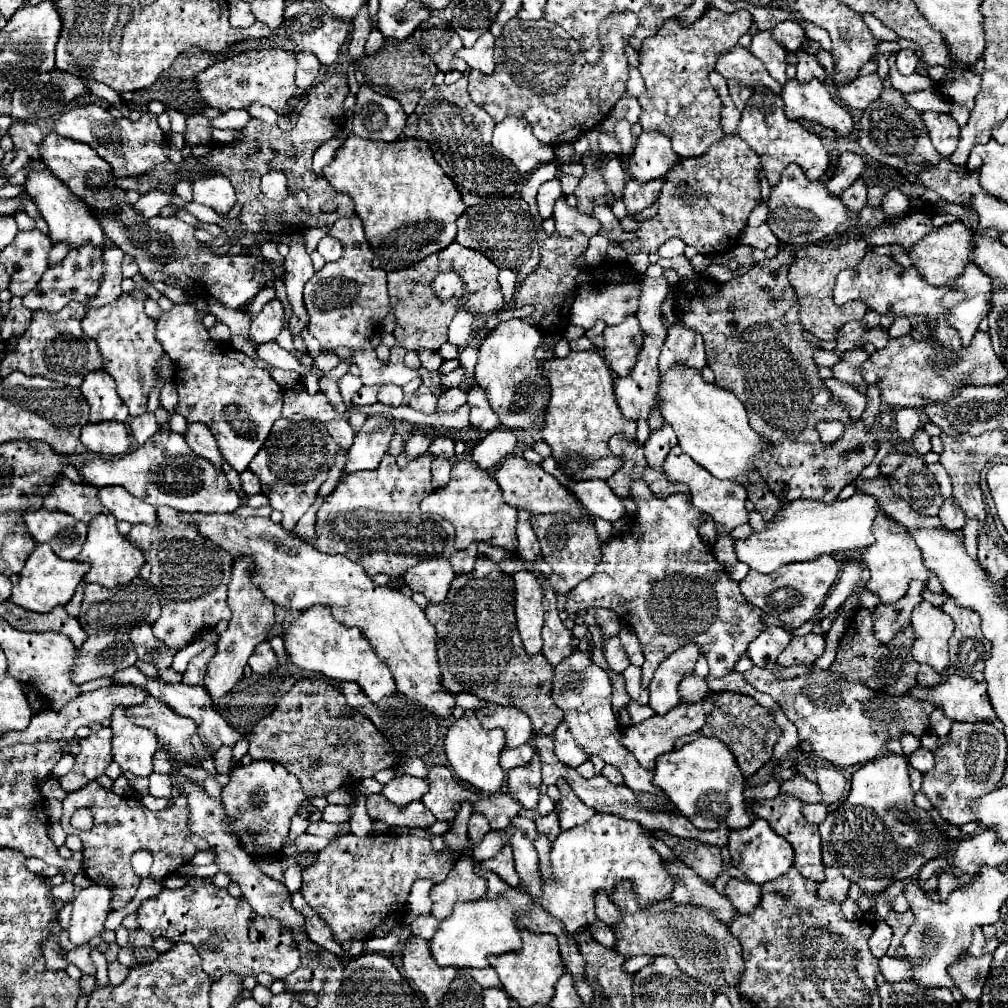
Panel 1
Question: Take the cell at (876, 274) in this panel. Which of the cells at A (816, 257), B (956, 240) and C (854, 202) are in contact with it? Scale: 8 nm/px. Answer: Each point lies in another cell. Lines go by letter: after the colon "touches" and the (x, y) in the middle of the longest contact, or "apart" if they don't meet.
A: touches (835, 281)
B: touches (939, 285)
C: apart

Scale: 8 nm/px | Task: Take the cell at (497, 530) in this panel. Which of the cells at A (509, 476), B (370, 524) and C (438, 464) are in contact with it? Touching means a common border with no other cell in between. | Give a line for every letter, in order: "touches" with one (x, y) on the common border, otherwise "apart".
A: touches (502, 492)
B: touches (445, 520)
C: touches (448, 480)

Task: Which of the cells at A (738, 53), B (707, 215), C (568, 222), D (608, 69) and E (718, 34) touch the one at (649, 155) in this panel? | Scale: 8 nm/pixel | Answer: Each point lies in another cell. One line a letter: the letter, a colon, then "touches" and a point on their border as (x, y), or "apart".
A: apart
B: touches (671, 168)
C: apart
D: apart
E: touches (667, 136)

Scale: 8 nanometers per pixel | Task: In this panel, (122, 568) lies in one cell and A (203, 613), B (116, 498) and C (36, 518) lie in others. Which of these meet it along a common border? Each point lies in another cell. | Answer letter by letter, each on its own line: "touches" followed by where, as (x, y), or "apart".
A: touches (137, 547)
B: touches (113, 515)
C: touches (84, 542)

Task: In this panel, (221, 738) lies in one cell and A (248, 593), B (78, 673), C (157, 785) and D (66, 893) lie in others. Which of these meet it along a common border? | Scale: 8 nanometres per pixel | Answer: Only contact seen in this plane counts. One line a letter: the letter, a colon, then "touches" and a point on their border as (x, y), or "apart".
A: touches (208, 692)
B: touches (121, 670)
C: apart
D: apart

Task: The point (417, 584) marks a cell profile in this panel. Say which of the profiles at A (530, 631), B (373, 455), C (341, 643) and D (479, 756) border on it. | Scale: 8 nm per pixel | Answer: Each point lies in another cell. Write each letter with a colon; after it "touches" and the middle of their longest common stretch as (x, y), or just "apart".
A: apart
B: apart
C: apart
D: apart

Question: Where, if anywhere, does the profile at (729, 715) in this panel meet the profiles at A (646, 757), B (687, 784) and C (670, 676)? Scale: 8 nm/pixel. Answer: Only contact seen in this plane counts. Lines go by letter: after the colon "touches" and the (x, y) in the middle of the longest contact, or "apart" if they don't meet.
A: touches (707, 714)
B: touches (729, 750)
C: apart

